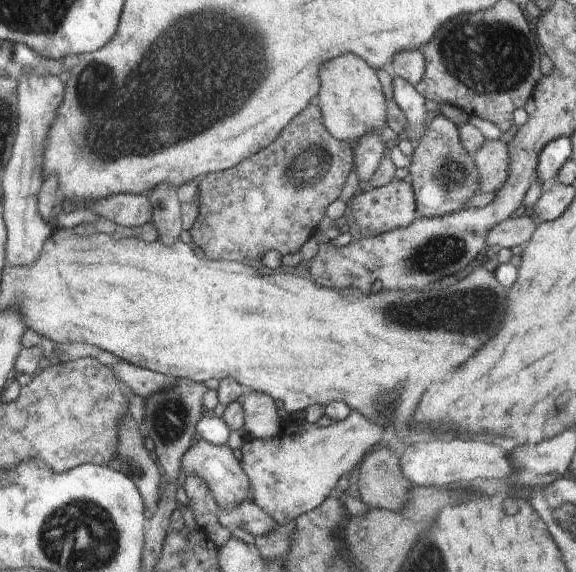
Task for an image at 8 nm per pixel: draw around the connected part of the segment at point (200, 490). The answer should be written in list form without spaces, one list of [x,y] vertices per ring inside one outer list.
[[[186,476],[184,490],[190,501],[190,510],[201,530],[214,541],[218,550],[231,538],[231,530],[222,527],[219,522],[219,507],[208,484],[202,476]]]

